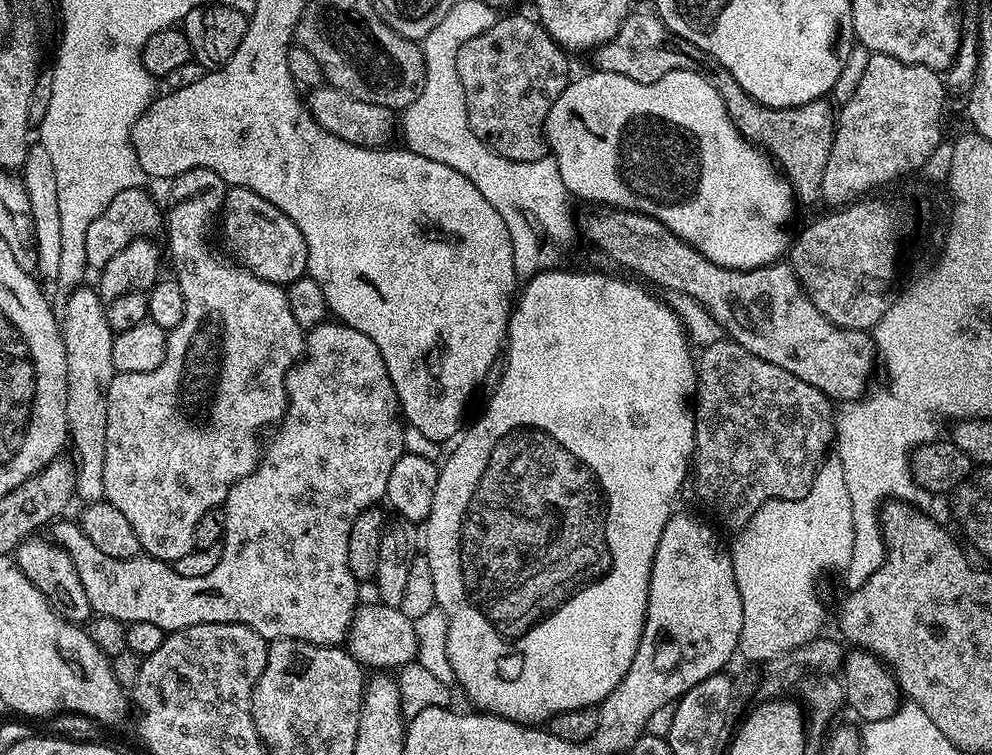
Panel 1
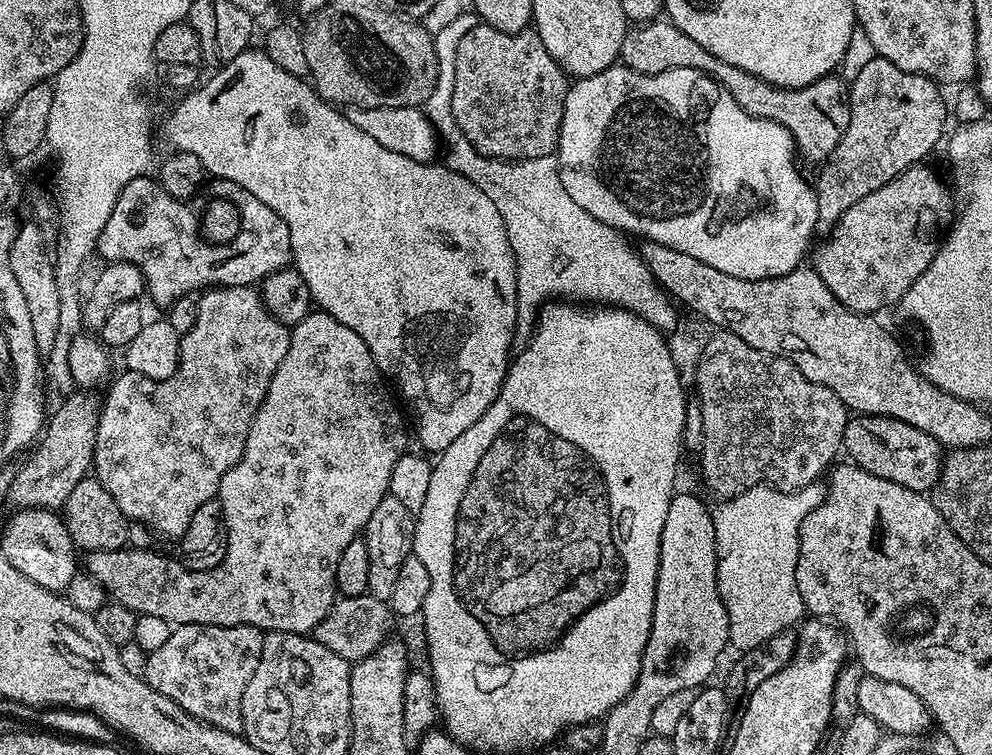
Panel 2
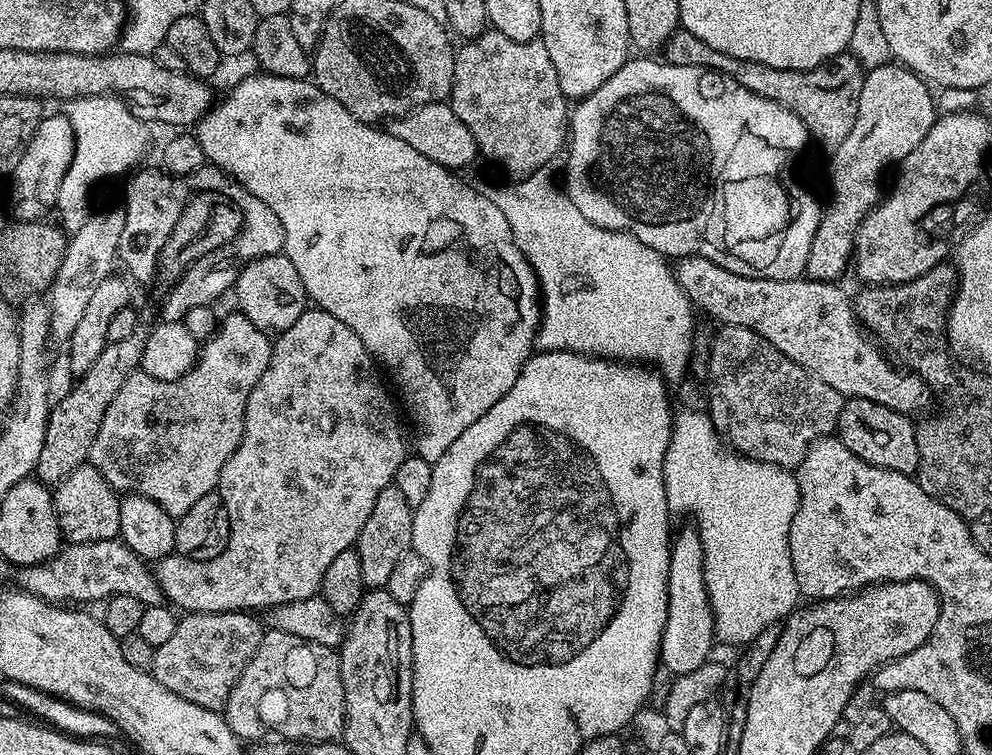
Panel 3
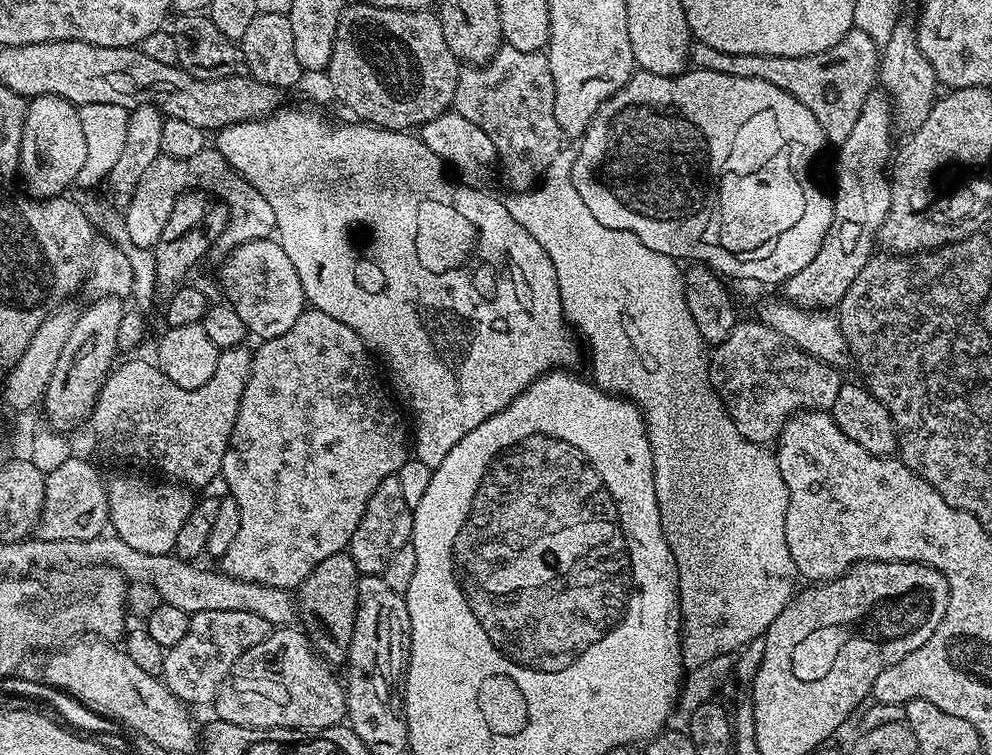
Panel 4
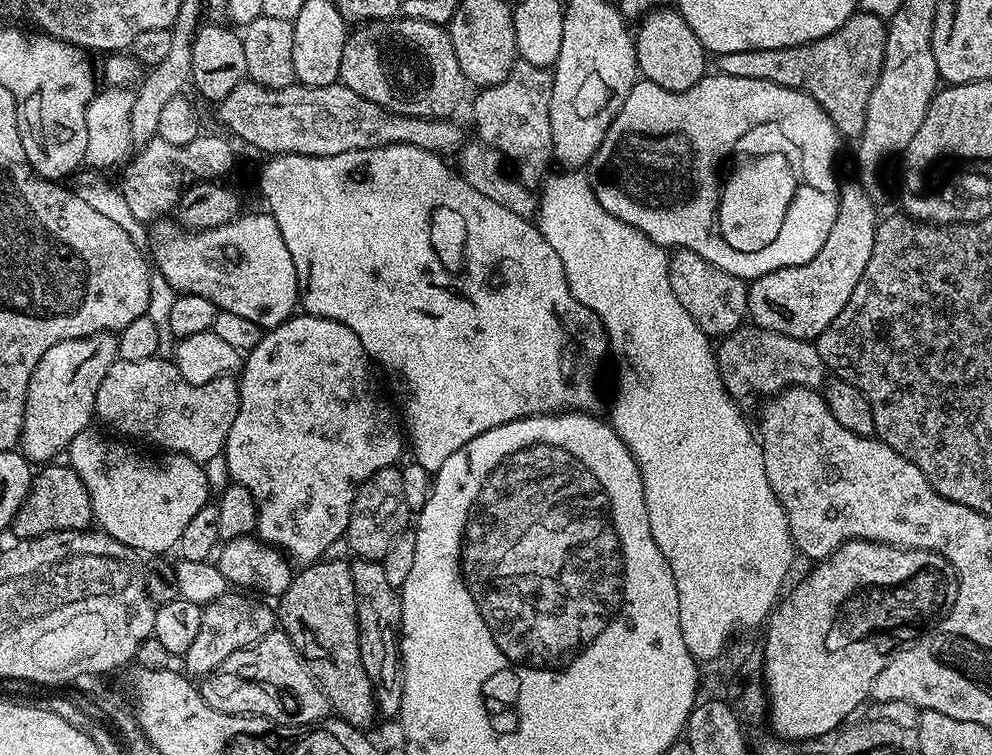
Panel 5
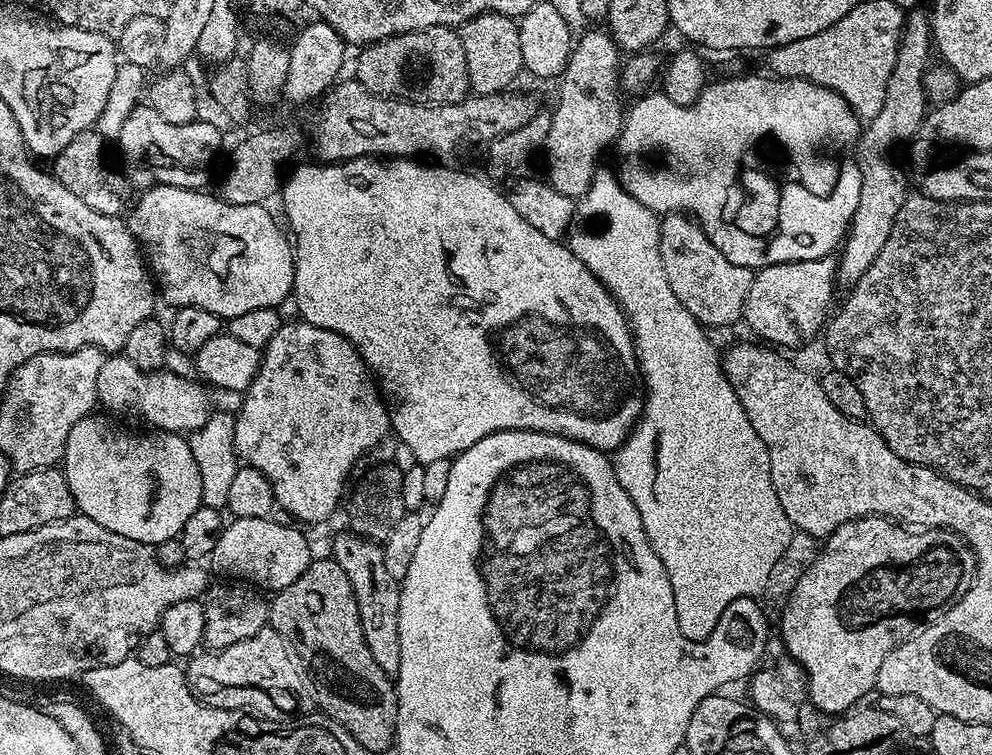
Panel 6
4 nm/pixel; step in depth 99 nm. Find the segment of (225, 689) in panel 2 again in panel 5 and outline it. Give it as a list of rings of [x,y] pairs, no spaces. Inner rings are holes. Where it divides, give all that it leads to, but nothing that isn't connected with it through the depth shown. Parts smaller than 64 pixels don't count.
[[[244,590],[224,592],[214,602],[203,605],[202,630],[194,638],[190,650],[182,658],[182,668],[189,677],[203,678],[209,676],[214,669],[222,666],[230,654],[257,644],[267,632],[273,631],[278,624],[278,616],[267,599],[257,598]]]

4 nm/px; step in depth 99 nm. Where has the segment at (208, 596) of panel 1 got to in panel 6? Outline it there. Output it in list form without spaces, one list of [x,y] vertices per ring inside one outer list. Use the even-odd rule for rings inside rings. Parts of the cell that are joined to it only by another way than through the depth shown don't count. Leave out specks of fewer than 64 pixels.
[[[295,322],[296,324],[281,323],[278,334],[270,338],[270,342],[264,349],[260,357],[260,365],[250,382],[250,386],[242,393],[244,401],[240,411],[235,413],[236,425],[234,426],[234,446],[237,457],[247,467],[258,470],[272,484],[272,492],[276,496],[276,503],[279,511],[289,512],[293,516],[293,521],[304,524],[320,524],[323,520],[328,520],[336,512],[336,507],[345,499],[344,483],[348,480],[348,475],[352,472],[352,467],[367,454],[371,448],[376,448],[387,436],[390,436],[390,409],[374,379],[368,363],[360,357],[360,352],[342,334],[334,334],[334,330],[326,330],[322,326]]]

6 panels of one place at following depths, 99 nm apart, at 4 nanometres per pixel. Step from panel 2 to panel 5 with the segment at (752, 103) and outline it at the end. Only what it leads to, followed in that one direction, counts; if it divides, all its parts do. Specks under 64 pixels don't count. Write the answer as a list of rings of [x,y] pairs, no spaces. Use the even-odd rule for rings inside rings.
[[[857,10],[847,22],[838,26],[834,34],[826,34],[826,38],[818,38],[814,42],[806,42],[798,46],[786,46],[778,50],[734,50],[734,54],[719,54],[715,57],[715,71],[730,78],[758,78],[762,82],[774,82],[778,86],[793,88],[799,92],[807,92],[826,110],[830,122],[840,131],[841,137],[858,138],[864,132],[866,122],[866,106],[870,102],[870,94],[878,82],[878,74],[882,70],[882,58],[886,50],[886,34],[888,25],[885,17],[875,16],[863,10]]]

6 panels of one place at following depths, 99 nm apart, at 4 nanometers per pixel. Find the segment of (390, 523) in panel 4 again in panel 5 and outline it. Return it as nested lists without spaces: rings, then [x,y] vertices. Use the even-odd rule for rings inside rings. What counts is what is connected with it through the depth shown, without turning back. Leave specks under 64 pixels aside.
[[[395,465],[383,467],[360,484],[359,490],[356,491],[354,502],[351,503],[344,542],[347,542],[351,555],[357,559],[383,561],[390,543],[409,527],[411,518],[412,513],[406,506],[406,498],[402,493],[400,468]]]

